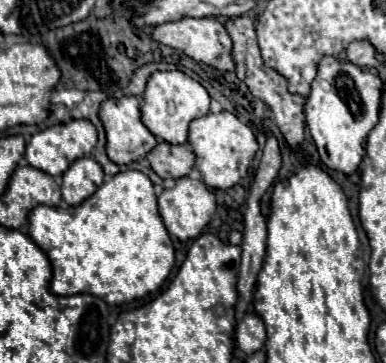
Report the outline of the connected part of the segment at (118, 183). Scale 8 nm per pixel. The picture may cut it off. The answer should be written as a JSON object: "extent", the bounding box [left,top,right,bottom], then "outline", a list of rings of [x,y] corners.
{"extent":[28,171,176,307],"outline":[[[124,171],[110,177],[108,183],[98,187],[98,191],[78,207],[68,207],[68,209],[58,209],[58,207],[54,209],[46,205],[34,207],[28,217],[28,229],[32,241],[50,259],[54,273],[50,289],[54,289],[56,295],[90,293],[114,307],[128,305],[158,291],[176,263],[172,239],[158,213],[158,199],[154,185],[140,171]]]}

